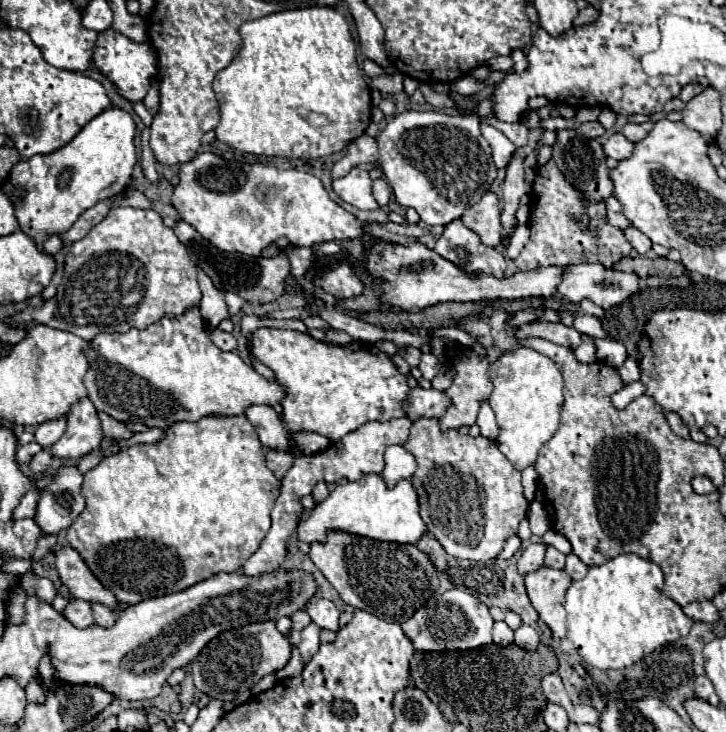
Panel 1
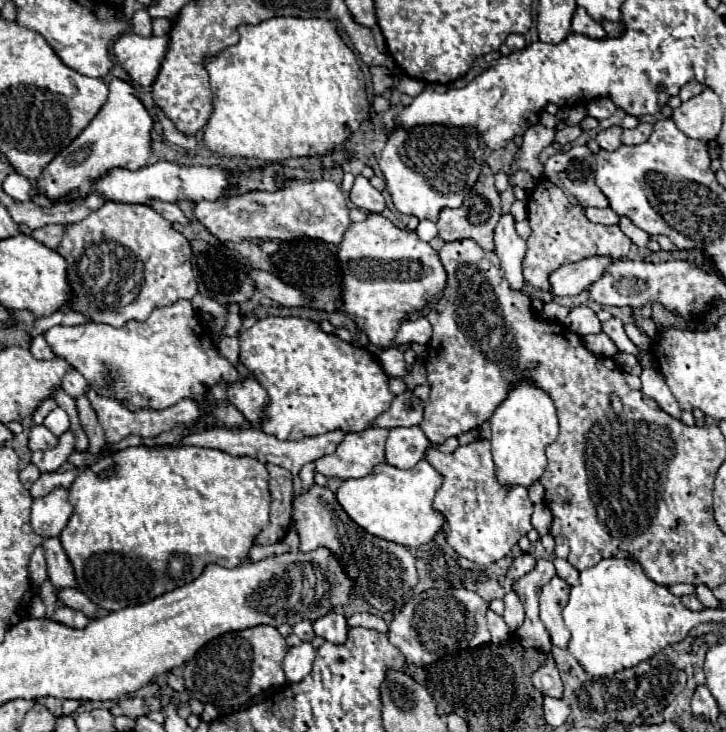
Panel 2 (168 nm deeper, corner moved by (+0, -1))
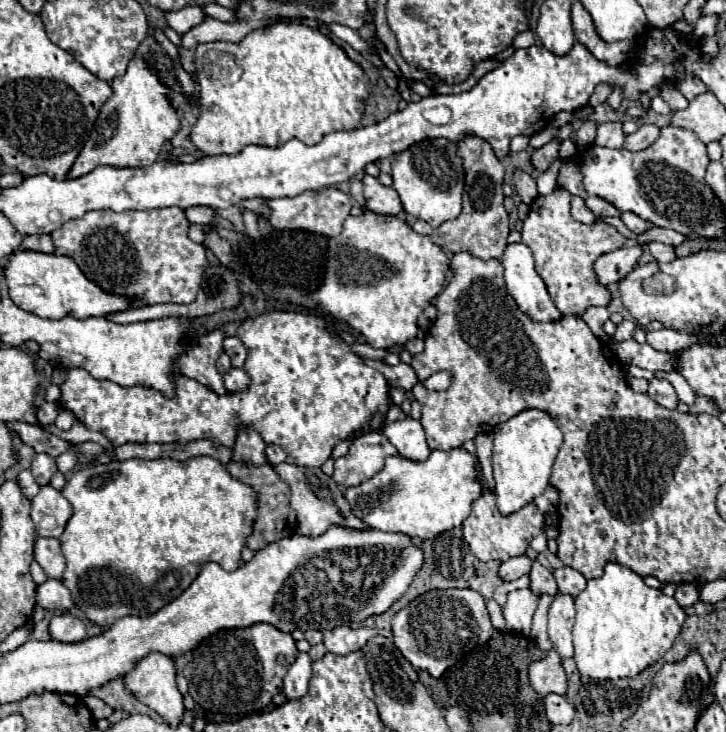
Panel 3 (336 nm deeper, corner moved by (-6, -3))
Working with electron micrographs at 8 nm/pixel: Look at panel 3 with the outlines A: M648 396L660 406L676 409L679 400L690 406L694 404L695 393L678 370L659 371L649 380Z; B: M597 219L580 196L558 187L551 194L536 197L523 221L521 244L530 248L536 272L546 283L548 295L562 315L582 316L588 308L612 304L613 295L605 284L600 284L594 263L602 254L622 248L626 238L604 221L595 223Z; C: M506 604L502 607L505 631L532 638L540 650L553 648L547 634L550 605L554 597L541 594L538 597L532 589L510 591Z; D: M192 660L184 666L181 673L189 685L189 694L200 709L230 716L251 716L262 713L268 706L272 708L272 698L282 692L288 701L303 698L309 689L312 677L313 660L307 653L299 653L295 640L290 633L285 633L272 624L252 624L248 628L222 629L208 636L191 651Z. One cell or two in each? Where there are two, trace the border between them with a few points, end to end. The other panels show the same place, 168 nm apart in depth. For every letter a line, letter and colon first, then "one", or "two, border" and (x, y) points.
A: two, border (655, 377), (663, 377), (671, 385), (679, 399)
B: two, border (571, 195), (569, 202), (570, 215), (578, 221), (594, 223)
C: two, border (539, 597), (532, 616), (529, 636)
D: two, border (299, 653), (282, 679), (283, 690)

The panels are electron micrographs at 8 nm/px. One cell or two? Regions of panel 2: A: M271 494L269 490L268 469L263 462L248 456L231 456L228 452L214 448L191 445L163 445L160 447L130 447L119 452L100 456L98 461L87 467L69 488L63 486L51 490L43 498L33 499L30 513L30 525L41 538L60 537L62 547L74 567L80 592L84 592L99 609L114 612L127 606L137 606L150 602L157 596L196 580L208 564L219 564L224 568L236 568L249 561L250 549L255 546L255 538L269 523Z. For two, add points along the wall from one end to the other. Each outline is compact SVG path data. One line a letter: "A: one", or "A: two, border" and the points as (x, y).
A: two, border (69, 488), (68, 498), (73, 506), (73, 511), (59, 536)

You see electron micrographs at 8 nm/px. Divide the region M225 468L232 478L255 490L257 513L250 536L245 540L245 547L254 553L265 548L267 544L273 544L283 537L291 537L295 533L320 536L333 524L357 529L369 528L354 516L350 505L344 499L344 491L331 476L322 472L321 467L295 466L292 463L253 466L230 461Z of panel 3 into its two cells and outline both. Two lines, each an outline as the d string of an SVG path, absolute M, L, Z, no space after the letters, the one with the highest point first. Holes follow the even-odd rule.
M230 461L225 468L232 478L240 480L240 482L247 484L247 487L255 490L257 513L250 536L247 536L245 540L245 547L256 553L258 550L265 548L267 544L273 544L274 541L281 540L283 537L291 537L297 533L296 513L291 507L291 490L288 484L276 474L273 465L253 466L252 464L240 464Z
M280 463L273 465L273 468L291 490L291 507L296 513L298 534L320 536L333 524L357 529L369 528L367 524L354 516L350 505L344 499L344 491L331 476L322 472L321 467L303 467L295 466L292 463Z

